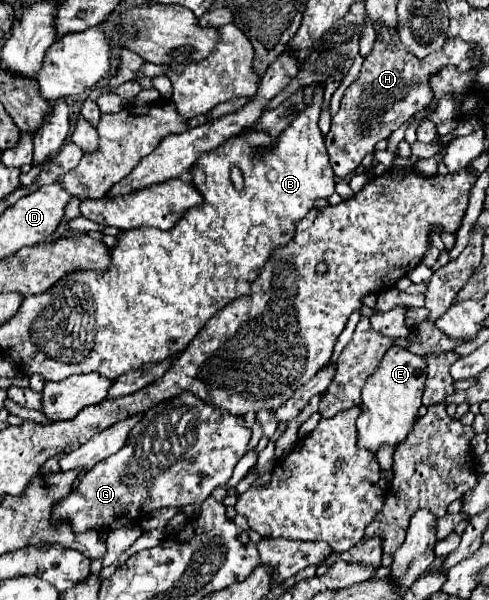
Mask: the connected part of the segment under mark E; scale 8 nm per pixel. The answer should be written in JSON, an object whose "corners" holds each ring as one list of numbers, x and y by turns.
{"corners":[[391,346,385,352,379,368,367,378,361,390,363,404,361,416,357,418,357,432,359,432,357,444,361,448,377,452,381,444,397,446,399,442,403,442,415,424,417,410,421,408,425,380,427,380,425,358,411,354,401,346]]}

